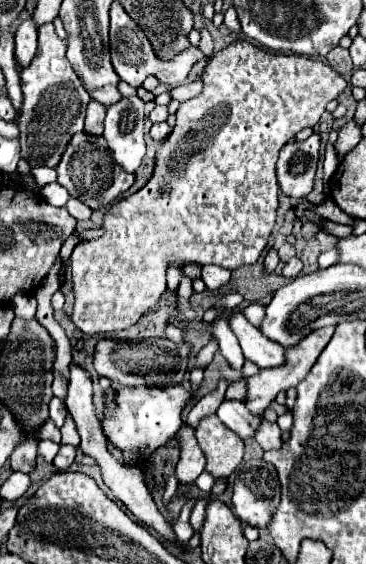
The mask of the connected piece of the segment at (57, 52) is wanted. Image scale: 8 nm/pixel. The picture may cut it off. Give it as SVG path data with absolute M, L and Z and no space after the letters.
M52 22L38 28L38 52L28 68L20 74L22 88L22 108L16 112L16 126L20 128L20 156L32 166L56 168L66 144L74 134L84 128L86 106L90 96L86 94L82 82L72 70L66 58L66 42L60 40L54 32Z

